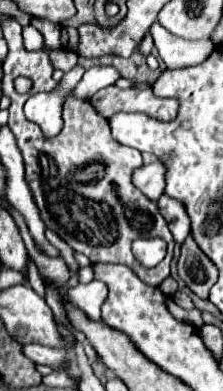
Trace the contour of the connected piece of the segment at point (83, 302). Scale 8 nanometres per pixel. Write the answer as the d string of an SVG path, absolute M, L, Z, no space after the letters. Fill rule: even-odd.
M92 281L88 285L78 285L68 289L68 303L80 311L86 313L90 321L98 321L100 317L100 305L104 303L108 289L100 281Z

